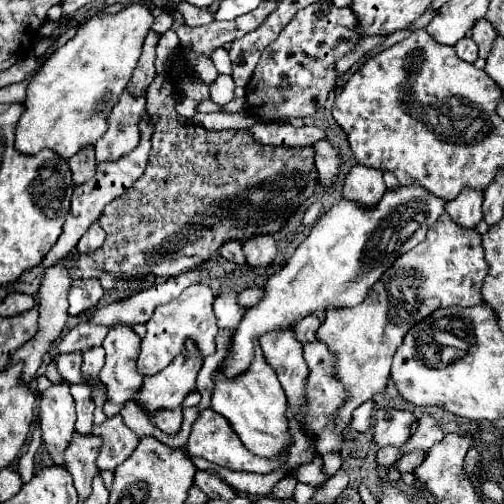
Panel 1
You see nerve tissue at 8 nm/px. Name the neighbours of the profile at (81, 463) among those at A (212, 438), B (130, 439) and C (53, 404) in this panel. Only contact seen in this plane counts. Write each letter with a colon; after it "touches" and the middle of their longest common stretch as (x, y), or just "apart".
A: apart
B: touches (98, 450)
C: touches (66, 447)

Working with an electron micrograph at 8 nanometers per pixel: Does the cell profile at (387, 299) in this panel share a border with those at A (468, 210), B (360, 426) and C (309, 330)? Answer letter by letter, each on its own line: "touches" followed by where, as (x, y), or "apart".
A: touches (457, 222)
B: touches (356, 408)
C: touches (317, 331)

